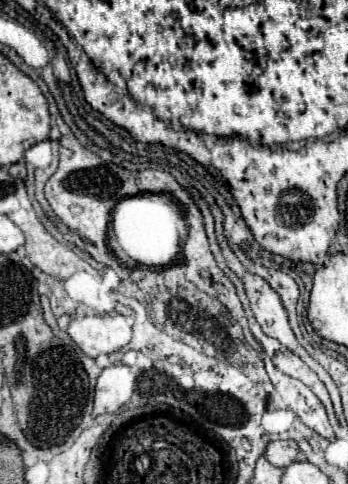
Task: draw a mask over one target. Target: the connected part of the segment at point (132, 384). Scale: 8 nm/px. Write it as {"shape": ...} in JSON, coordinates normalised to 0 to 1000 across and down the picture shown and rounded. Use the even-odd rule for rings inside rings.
{"shape":[[[356,750],[305,758],[276,791],[270,857],[339,853],[379,820],[391,804],[391,767]]]}

